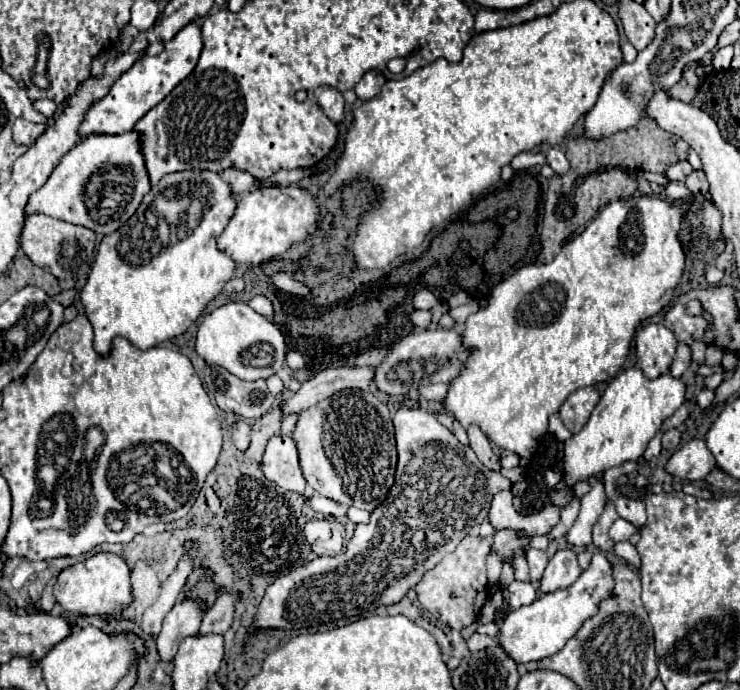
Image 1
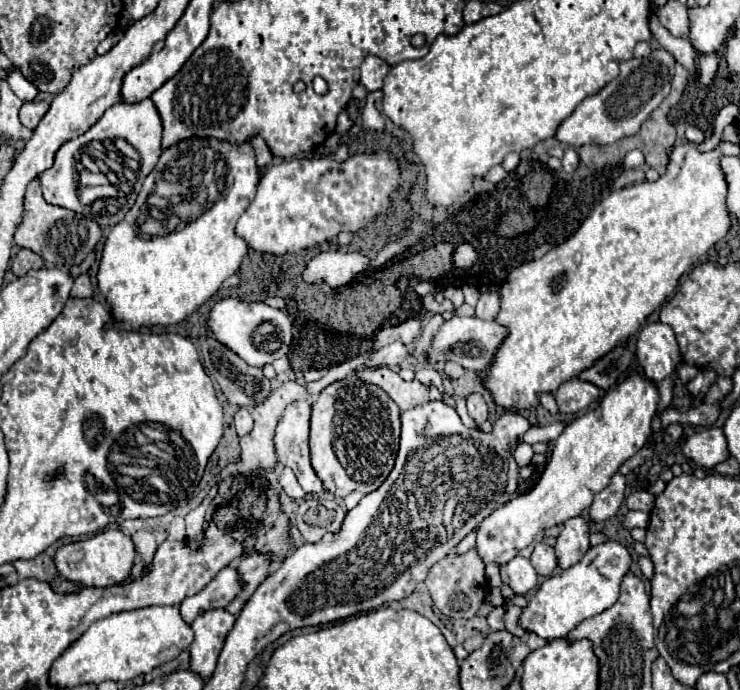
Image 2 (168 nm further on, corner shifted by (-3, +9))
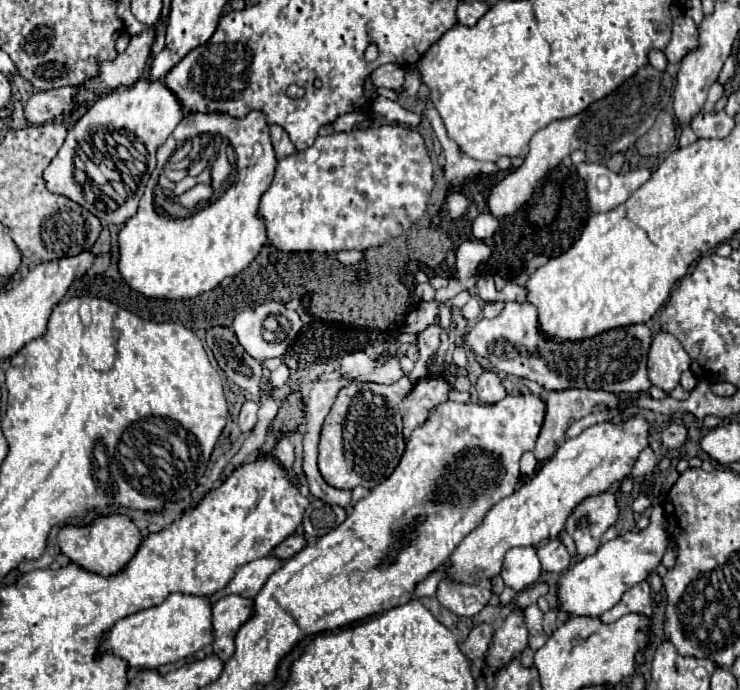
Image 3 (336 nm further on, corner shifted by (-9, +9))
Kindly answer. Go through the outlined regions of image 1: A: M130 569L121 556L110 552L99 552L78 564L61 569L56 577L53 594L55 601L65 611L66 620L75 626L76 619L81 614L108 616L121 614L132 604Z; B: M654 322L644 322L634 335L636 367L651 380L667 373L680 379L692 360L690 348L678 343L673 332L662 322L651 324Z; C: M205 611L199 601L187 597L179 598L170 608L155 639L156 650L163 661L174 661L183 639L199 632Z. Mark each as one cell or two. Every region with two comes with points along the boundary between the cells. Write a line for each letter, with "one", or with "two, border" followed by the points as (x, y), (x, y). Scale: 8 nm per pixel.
A: one
B: two, border (678, 343), (669, 367), (670, 372)
C: one

